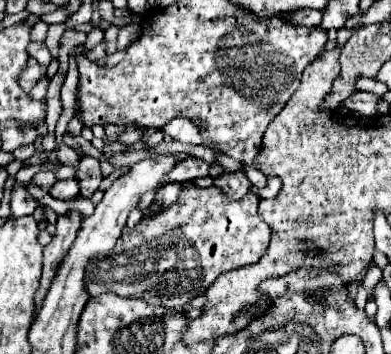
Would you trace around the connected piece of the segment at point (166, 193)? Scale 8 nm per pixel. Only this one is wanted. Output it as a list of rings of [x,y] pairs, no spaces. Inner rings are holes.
[[[171,183],[171,185],[165,185],[163,189],[159,189],[157,191],[157,203],[161,203],[163,207],[169,207],[169,205],[173,205],[175,201],[177,201],[177,193],[179,193],[179,189],[181,189],[181,185],[179,183]]]

